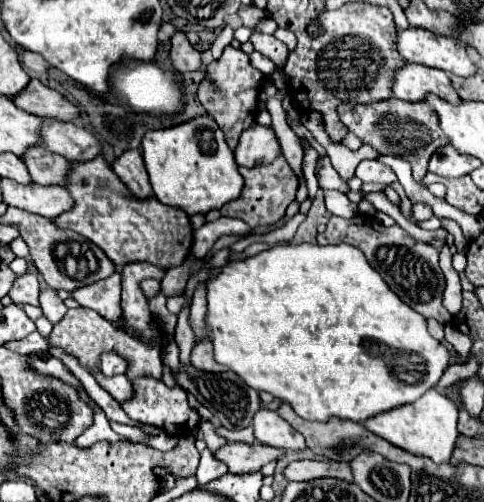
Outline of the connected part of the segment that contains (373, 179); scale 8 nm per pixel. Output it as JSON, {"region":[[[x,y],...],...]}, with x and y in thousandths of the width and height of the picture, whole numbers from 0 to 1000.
{"region":[[[758,317],[758,321],[746,321],[742,325],[742,333],[738,333],[738,353],[750,361],[750,365],[783,365],[783,369],[804,369],[804,365],[812,365],[820,353],[816,353],[816,345],[804,337],[804,333],[795,333],[795,329],[787,329],[783,321],[775,321],[775,317]]]}

